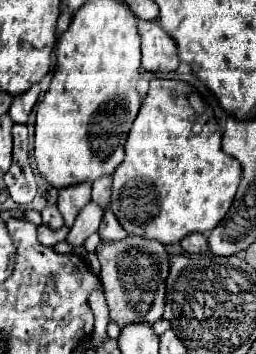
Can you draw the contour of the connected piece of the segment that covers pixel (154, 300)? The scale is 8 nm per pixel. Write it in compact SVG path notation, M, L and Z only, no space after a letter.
M129 235L123 241L99 243L97 251L101 263L101 283L109 307L109 321L127 327L133 323L153 325L163 315L165 305L165 279L169 271L169 255L161 243Z

